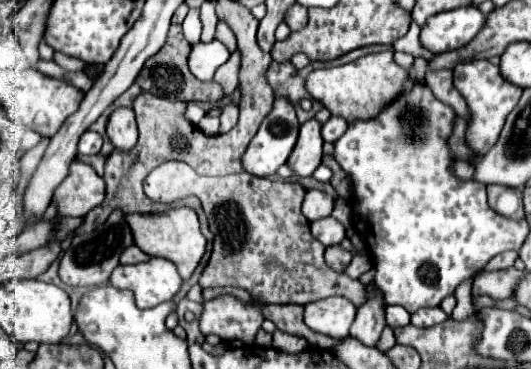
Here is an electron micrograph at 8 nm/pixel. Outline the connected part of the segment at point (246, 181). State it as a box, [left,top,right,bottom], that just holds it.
[144,161,366,307]

